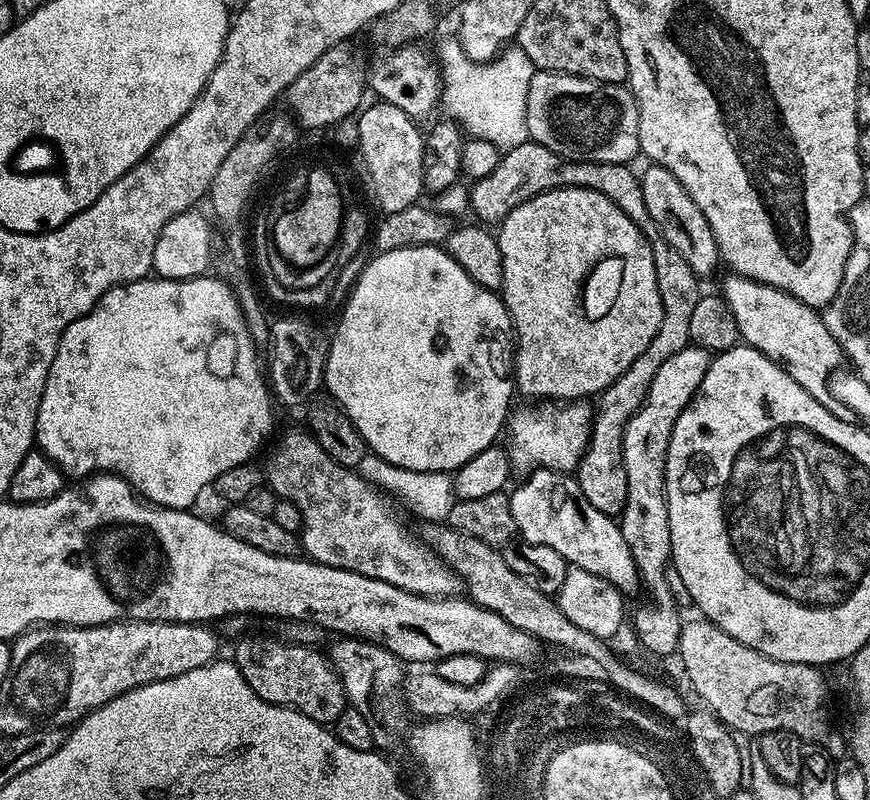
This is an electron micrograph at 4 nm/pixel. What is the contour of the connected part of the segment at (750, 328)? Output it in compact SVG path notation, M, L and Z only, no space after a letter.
M728 274L725 278L722 295L738 322L743 343L749 349L760 352L779 365L783 375L794 378L794 382L802 386L802 390L810 394L813 400L826 406L827 412L835 416L837 421L853 419L851 406L843 404L828 385L832 371L842 361L842 353L817 309L806 306L798 298L774 286L735 274Z

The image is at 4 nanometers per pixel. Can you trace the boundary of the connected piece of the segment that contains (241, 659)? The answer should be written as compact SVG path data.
M250 635L235 641L234 655L234 662L240 667L242 678L246 678L250 690L268 704L293 708L325 726L335 725L338 714L342 714L346 707L346 701L340 675L333 670L327 655L321 654L315 647L292 644L284 638L275 640L272 636Z

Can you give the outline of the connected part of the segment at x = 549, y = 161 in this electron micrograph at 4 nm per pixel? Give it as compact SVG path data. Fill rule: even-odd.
M529 143L526 151L528 151L528 180L496 180L497 178L492 178L487 181L486 186L476 186L471 189L470 212L471 215L477 216L473 217L481 225L499 225L500 221L508 217L510 210L514 210L522 202L526 202L550 188L589 188L595 192L601 192L606 198L610 198L610 202L614 202L614 206L618 206L618 210L622 210L622 214L626 214L626 218L630 218L636 223L640 228L640 233L647 238L649 246L652 247L654 274L658 282L658 294L662 298L662 310L664 311L662 322L658 326L658 334L654 334L654 338L650 338L650 346L646 346L646 350L642 350L642 354L638 354L638 358L634 358L634 362L630 362L627 370L609 388L605 388L603 392L599 393L594 404L592 433L588 439L586 450L580 459L580 464L574 473L586 502L590 502L590 506L594 506L594 510L602 510L602 514L616 518L619 517L626 506L626 490L628 489L626 486L626 462L624 461L626 426L630 422L630 418L634 418L634 414L638 414L638 410L644 404L646 394L650 390L650 382L654 382L654 374L658 374L658 370L665 364L666 358L678 354L678 350L689 347L690 318L694 314L694 306L698 306L702 295L702 289L700 289L702 280L701 277L694 274L694 270L690 270L690 265L684 261L682 254L678 254L678 250L671 248L662 238L654 218L650 218L650 210L646 210L646 198L642 198L640 177L635 171L631 172L631 167L628 164L563 160L561 156L554 154L554 150L550 150L541 144Z

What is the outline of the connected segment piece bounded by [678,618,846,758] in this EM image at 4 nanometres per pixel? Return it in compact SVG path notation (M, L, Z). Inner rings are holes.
M695 618L683 625L680 629L680 646L678 649L678 657L684 663L684 672L688 675L688 680L692 683L692 688L705 700L707 711L715 714L722 723L727 724L732 729L733 733L741 734L740 732L752 732L748 734L759 734L761 732L769 732L770 730L790 730L796 736L799 736L801 741L809 742L813 740L813 745L819 746L823 751L827 752L829 757L840 758L845 755L846 752L846 740L839 736L838 733L832 732L832 724L828 721L828 684L824 681L824 676L819 667L814 664L799 664L798 662L782 662L781 660L775 660L770 658L766 654L762 654L758 650L754 650L750 646L746 646L742 642L738 642L734 638L730 638L730 634L726 634L718 626L714 626L710 621L703 618Z

